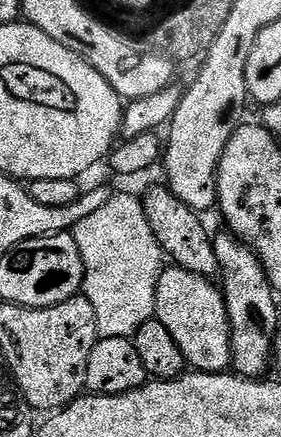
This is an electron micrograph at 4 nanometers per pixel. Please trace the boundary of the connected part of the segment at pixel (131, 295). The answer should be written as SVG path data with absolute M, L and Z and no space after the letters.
M118 192L95 215L87 215L71 232L85 268L83 295L95 307L97 336L132 338L143 323L154 320L157 312L157 280L161 278L163 254L141 207L142 198Z

